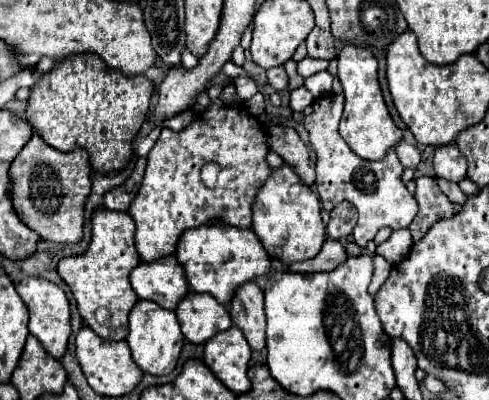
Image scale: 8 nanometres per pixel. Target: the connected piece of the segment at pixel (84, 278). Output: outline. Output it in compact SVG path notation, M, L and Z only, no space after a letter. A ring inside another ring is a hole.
M99 208L93 214L93 238L89 250L59 262L59 276L63 276L71 288L83 322L105 340L127 338L127 318L133 304L139 300L129 284L129 274L139 262L133 218L127 212L113 212L107 208Z

